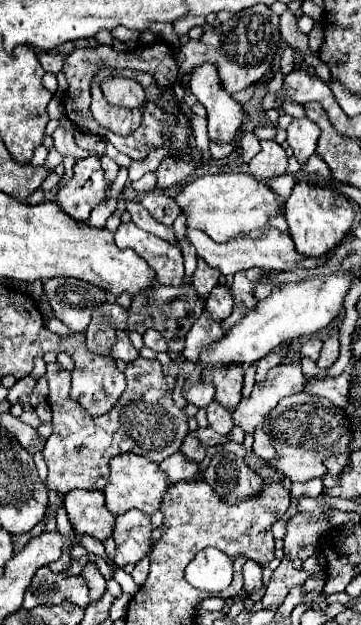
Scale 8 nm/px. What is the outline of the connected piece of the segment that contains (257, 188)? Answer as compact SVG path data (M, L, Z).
M222 173L204 175L178 191L176 201L182 213L188 217L186 225L206 231L216 243L228 243L240 235L256 229L266 229L272 217L282 215L282 203L278 195L262 181L246 173Z

